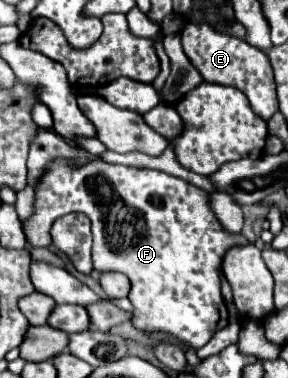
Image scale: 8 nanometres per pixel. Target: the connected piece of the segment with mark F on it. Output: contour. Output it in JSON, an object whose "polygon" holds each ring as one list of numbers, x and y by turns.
{"polygon":[[69,158,51,160,47,172,35,186,35,212,21,224,31,248,51,246,51,222,69,214,81,212,91,220,93,232,93,268,99,272,121,272,131,280,129,300,133,304,133,326,141,332,163,332,179,338,189,348,203,348,219,328,227,326,227,308,219,292,219,266,229,246,247,244,239,234,233,236,221,228,217,218,209,210,207,192,201,188,169,176,159,170,141,170,119,164,107,164,101,158,93,158,89,164,73,164]]}

